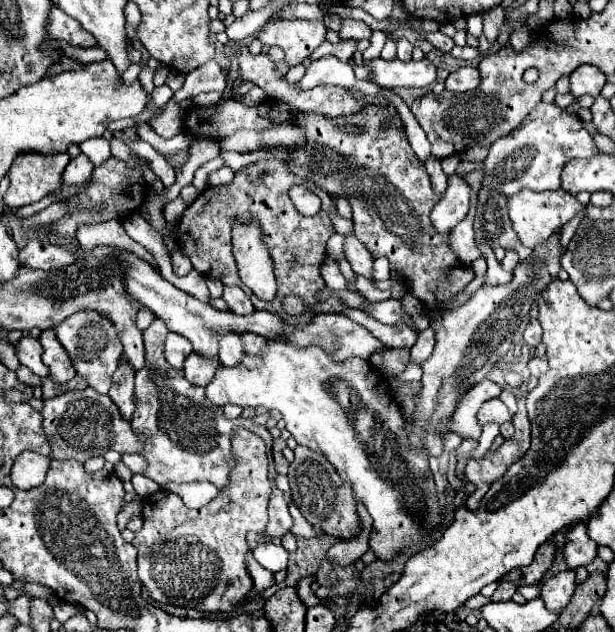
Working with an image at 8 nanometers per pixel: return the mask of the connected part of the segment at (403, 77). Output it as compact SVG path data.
M381 57L371 59L369 71L373 75L373 81L383 89L393 87L425 87L435 81L437 69L429 59L421 61L385 61Z

